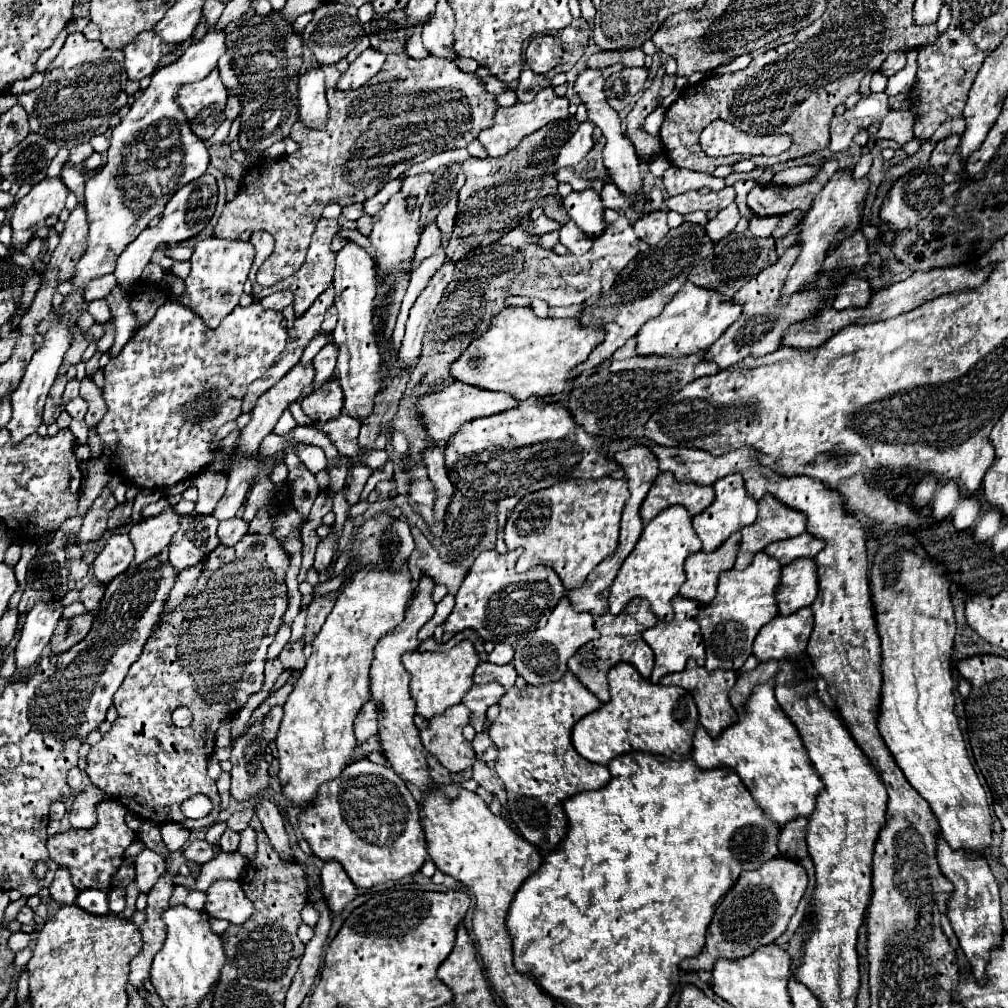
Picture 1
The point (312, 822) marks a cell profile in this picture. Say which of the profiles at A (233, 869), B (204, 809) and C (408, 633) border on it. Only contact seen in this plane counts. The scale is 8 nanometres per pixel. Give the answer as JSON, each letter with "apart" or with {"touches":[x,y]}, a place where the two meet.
{"A":"apart","B":"apart","C":{"touches":[398,774]}}

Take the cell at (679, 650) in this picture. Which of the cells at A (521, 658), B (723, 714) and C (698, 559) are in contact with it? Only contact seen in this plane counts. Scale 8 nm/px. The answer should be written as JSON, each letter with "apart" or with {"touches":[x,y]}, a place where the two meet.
{"A":"apart","B":{"touches":[684,667]},"C":{"touches":[691,599]}}

